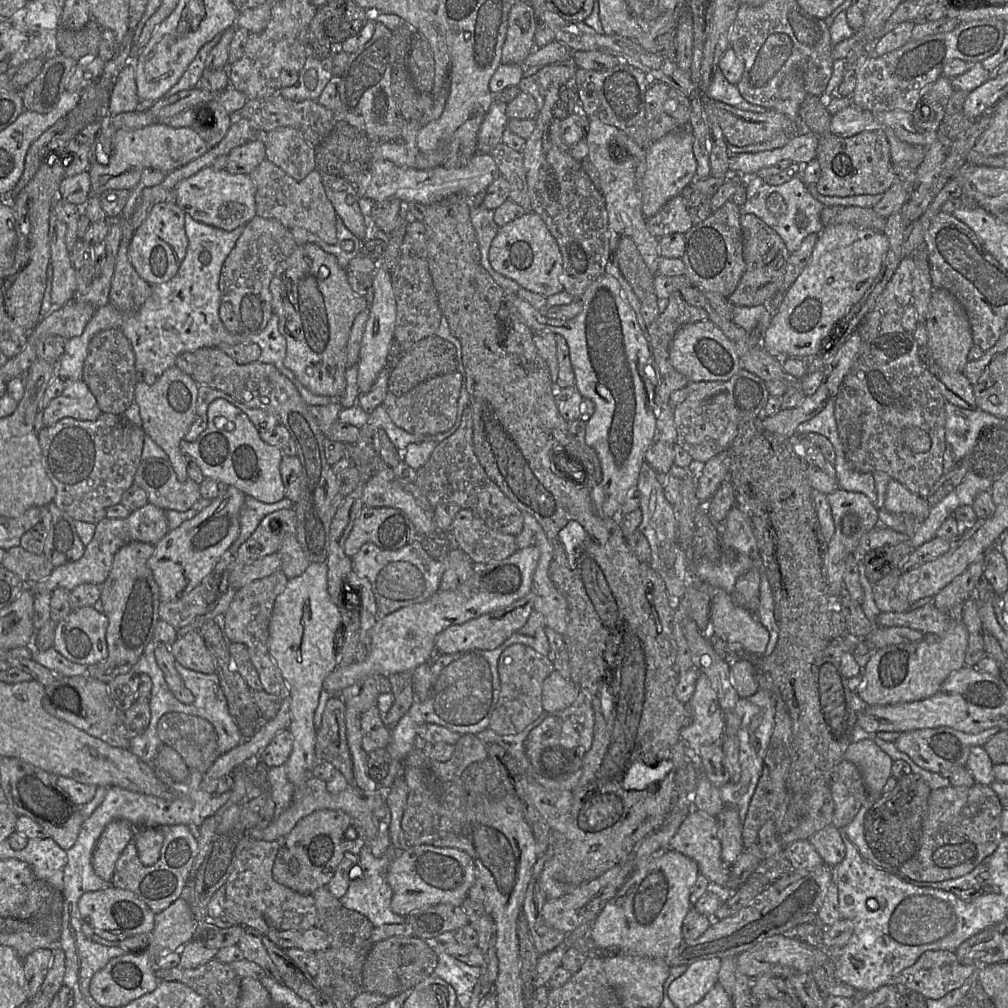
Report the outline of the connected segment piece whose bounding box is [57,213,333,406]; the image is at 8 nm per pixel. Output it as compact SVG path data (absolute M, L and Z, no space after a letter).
M185 213L185 231L188 239L187 253L176 275L169 281L152 285L152 293L134 313L124 314L110 303L97 308L82 334L64 342L64 352L57 368L57 376L64 380L81 380L83 364L87 356L91 339L107 329L118 329L129 340L133 353L136 371L146 371L155 376L175 366L178 355L184 352L194 353L204 347L218 347L221 344L256 344L261 349L259 362L274 365L298 389L309 406L324 406L333 401L330 397L316 395L309 391L297 379L295 374L286 368L285 358L287 342L279 331L279 318L273 314L267 326L258 334L230 333L222 323L219 308L222 303L219 280L223 263L245 226L226 231L194 220Z

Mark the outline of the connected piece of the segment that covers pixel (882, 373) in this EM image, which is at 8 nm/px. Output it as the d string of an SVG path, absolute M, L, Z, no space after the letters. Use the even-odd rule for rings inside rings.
M904 256L875 306L859 324L857 330L861 336L861 349L839 387L835 402L835 418L846 458L852 469L862 473L885 472L912 493L926 499L943 474L943 458L946 450L945 399L936 380L919 356L917 342L913 335L903 328L901 322L905 307L912 302L913 269L913 256ZM907 427L919 427L929 435L931 447L928 451L914 453L905 445L902 432Z

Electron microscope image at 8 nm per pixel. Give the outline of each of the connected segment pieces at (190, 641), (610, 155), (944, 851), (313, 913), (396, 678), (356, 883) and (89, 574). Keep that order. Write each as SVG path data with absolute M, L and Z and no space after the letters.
M192 631L178 637L170 645L170 649L175 660L185 668L204 674L216 673L213 656L199 631Z
M587 118L585 140L589 152L588 159L596 168L599 176L599 190L606 205L609 221L609 258L605 273L613 276L619 282L626 300L635 312L638 324L648 341L647 326L640 312L640 302L633 289L623 277L617 263L616 250L622 237L630 237L649 270L658 273L659 238L648 229L646 218L642 212L642 178L646 168L647 149L640 147L623 131L615 126L604 123L598 118Z
M976 782L970 787L948 786L931 790L922 822L918 849L910 859L901 864L899 871L920 882L945 881L971 872L984 858L995 851L1004 836L1000 825L1002 810L1003 807L994 791L989 786Z
M250 840L238 854L226 883L225 897L236 904L253 907L265 917L271 929L308 930L317 927L317 908L312 894L297 892L275 881L272 866L279 842Z
M412 672L396 673L389 675L388 678L391 683L394 701L386 715L385 724L392 730L410 709L415 701L415 695Z
M391 844L382 857L375 857L370 848L367 845L364 846L358 854L360 869L355 878L350 881L345 895L340 898L341 903L346 908L366 916L375 927L383 924L402 924L406 922L406 916L396 914L390 908L392 890L386 880L388 866L398 853L398 850Z
M147 503L142 508L130 512L126 518L105 517L95 524L95 532L91 542L85 546L83 556L77 561L54 568L44 580L29 586L33 594L51 594L57 588L72 591L81 584L101 586L107 579L115 554L120 548L131 542L144 542L156 545L169 532L166 511Z

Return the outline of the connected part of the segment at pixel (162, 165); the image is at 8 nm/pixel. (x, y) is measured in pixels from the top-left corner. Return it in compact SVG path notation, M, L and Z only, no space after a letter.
M166 124L119 130L111 142L112 150L108 164L90 164L88 168L91 195L100 196L106 190L131 190L137 185L145 169L152 168L169 173L209 150L207 144L191 127L174 128Z

